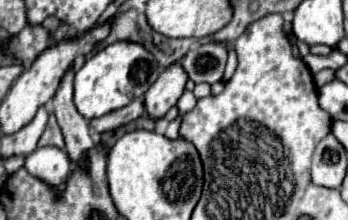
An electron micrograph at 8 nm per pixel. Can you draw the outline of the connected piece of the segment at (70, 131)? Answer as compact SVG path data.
M70 69L66 73L66 77L62 79L62 85L52 99L52 107L54 107L54 113L56 113L58 125L64 133L64 141L66 141L64 151L70 157L70 161L74 165L78 165L80 161L86 159L86 153L96 147L96 143L90 135L88 121L78 113L78 109L74 109L72 79L74 79L74 69Z

